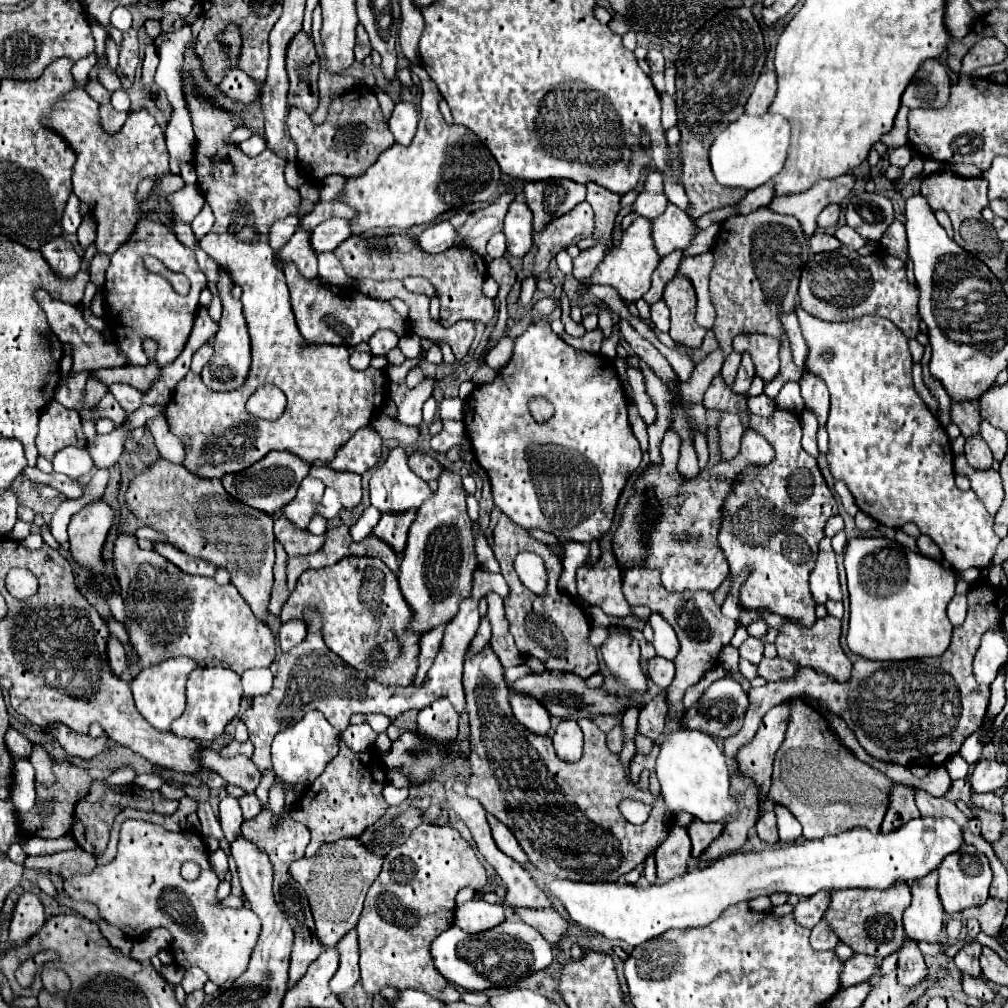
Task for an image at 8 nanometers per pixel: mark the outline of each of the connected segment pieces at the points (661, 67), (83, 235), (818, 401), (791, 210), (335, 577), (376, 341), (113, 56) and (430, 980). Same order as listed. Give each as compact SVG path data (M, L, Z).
M650 50L647 54L647 61L653 72L662 72L665 70L664 56L660 51Z
M89 214L83 216L83 222L77 230L77 238L79 238L79 244L81 244L83 250L87 250L93 244L93 240L95 240L95 220Z
M805 372L799 384L801 384L805 410L815 414L815 418L819 420L819 426L825 426L827 416L829 416L829 392L827 392L825 382L819 376Z
M843 174L833 180L819 180L815 186L811 186L807 192L801 194L787 194L787 196L775 196L769 204L771 212L779 214L793 214L801 226L805 236L811 236L817 230L815 218L827 204L841 204L851 188L853 188L853 178L849 174Z
M345 556L337 564L319 570L307 570L299 576L295 592L283 604L281 618L303 618L303 608L313 606L323 614L323 640L325 644L341 656L347 664L363 670L371 680L379 680L383 686L409 686L415 680L417 660L419 660L419 640L421 632L413 632L413 612L407 600L403 600L397 576L379 558L369 556Z
M379 330L369 340L373 356L385 356L397 344L399 344L399 336L395 336L395 332L391 332L391 330Z
M109 38L107 40L107 56L109 56L109 68L111 72L117 72L117 64L119 64L119 48L115 46L115 42Z
M421 824L417 826L405 844L393 848L383 862L383 870L379 878L367 892L365 908L361 912L361 920L357 924L357 938L359 938L359 952L361 952L361 986L367 994L375 996L383 988L405 990L405 988L421 988L431 996L437 996L443 1002L459 1002L461 992L451 988L451 984L435 972L429 946L431 942L453 924L455 916L455 896L461 888L485 888L487 874L483 864L479 862L475 850L463 836L451 826L431 826Z

